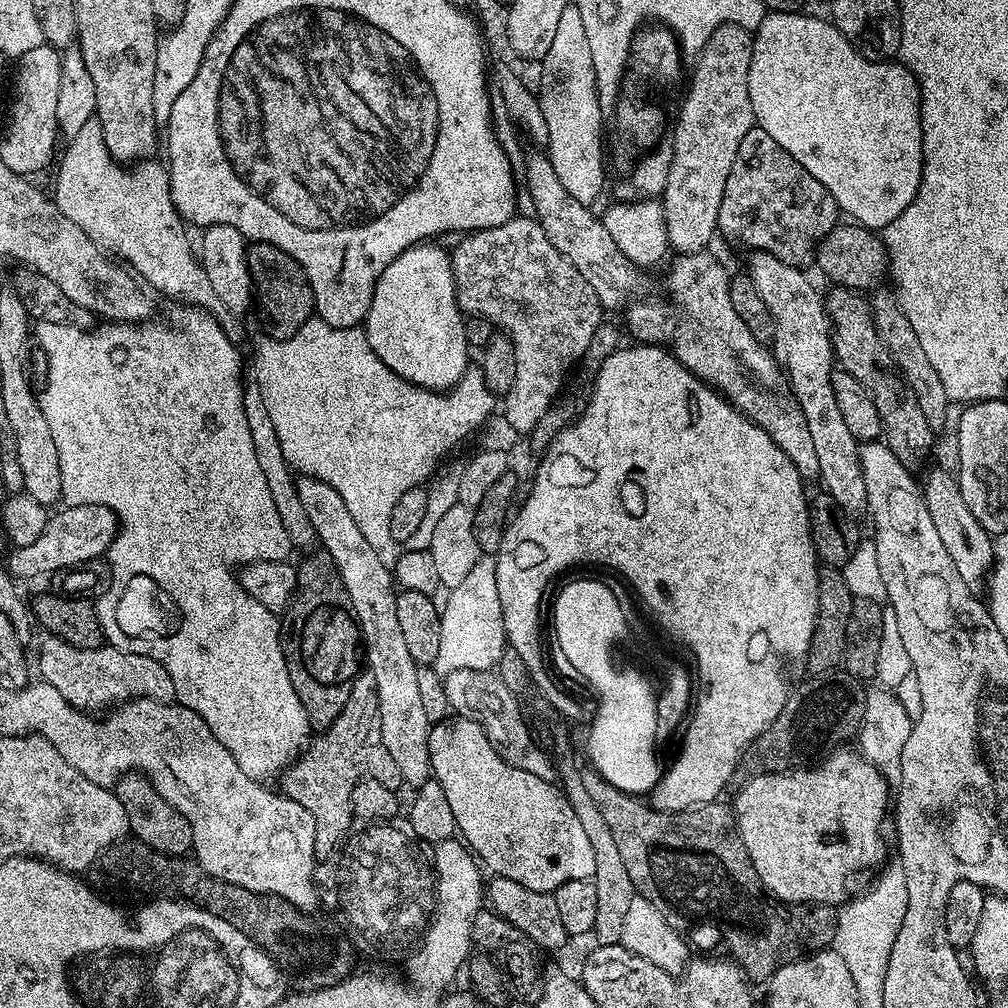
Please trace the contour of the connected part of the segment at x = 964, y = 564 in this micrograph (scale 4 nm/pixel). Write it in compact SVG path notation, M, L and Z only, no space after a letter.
M932 468L922 476L922 491L926 510L930 510L930 518L934 521L934 526L938 530L940 541L946 554L950 554L954 566L958 569L958 575L966 581L966 586L977 594L983 593L986 588L986 577L993 567L992 542L993 537L970 514L970 506L960 493L960 482L955 475L952 476L944 468Z

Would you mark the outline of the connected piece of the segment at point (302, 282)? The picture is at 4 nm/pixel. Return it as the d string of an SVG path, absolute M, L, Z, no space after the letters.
M253 243L248 250L248 269L254 285L254 308L260 311L260 320L268 331L265 333L274 340L298 334L316 310L316 294L303 266L286 250L278 250L278 246Z

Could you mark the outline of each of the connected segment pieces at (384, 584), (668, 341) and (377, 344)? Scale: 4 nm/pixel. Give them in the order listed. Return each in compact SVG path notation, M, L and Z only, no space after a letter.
M303 474L295 477L295 484L299 501L316 531L319 547L334 562L346 586L346 594L350 594L350 602L354 602L366 668L378 682L382 746L386 746L390 758L394 758L394 766L398 766L404 784L412 784L413 789L420 788L432 776L432 755L428 745L430 723L426 718L425 707L422 706L418 665L414 658L410 658L410 649L406 646L398 622L398 588L394 583L393 569L382 563L378 554L374 554L374 549L370 542L366 542L362 530L358 530L346 502L342 502L342 494L338 494L334 486L322 482L316 476Z
M705 250L677 255L668 272L668 296L672 300L637 299L629 303L626 308L628 328L640 344L669 349L682 366L689 368L699 380L712 385L742 415L766 430L766 434L778 442L786 458L794 462L801 476L819 477L818 457L806 418L783 387L775 388L782 380L777 357L772 357L769 349L750 334L746 322L738 318L734 302L730 302L730 272L710 253Z
M425 242L407 248L378 278L374 298L370 302L370 310L362 325L368 336L370 346L394 374L401 376L419 388L441 394L458 383L470 367L468 355L470 349L466 342L465 313L460 311L460 303L456 301L456 283L452 277L452 257L447 251L439 248L439 243Z

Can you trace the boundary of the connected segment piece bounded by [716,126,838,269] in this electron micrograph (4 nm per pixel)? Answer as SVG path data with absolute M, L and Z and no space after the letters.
M758 126L742 138L742 146L738 146L738 154L734 154L734 166L730 166L730 178L726 178L726 190L722 190L722 206L718 206L718 222L716 223L719 235L728 240L736 240L740 232L749 232L752 236L773 236L780 240L780 244L768 244L767 252L774 254L782 262L790 266L803 269L804 264L811 265L816 258L816 246L820 239L838 223L838 209L836 199L799 164L794 157L786 154L766 130Z

